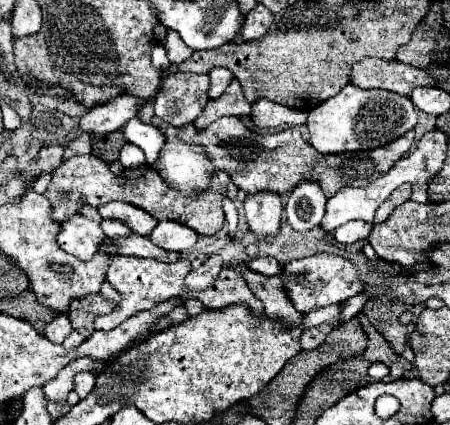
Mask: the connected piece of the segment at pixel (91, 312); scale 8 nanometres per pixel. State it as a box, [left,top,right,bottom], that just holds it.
[67,293,110,337]

